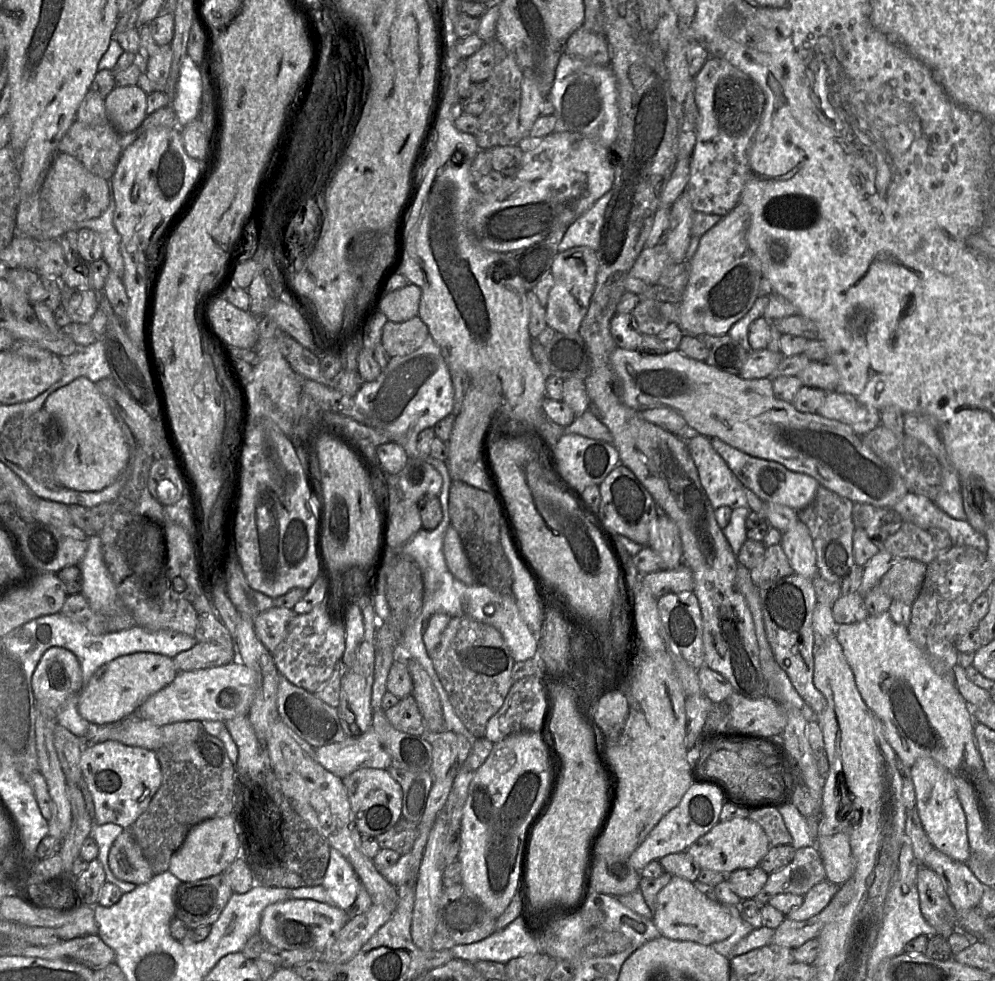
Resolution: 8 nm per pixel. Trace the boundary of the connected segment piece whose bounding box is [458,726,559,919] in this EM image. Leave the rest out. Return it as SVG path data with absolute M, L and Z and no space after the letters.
M541 726L538 732L515 732L493 743L491 753L475 771L462 810L461 847L458 860L462 884L477 896L488 912L499 918L519 889L522 854L527 831L534 815L550 796L559 776L559 761L546 743Z

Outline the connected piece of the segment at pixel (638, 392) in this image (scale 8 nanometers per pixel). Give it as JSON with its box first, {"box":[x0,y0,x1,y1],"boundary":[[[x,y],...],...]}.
{"box":[609,347,909,508],"boundary":[[[616,347],[609,357],[609,363],[618,382],[621,401],[634,410],[672,408],[700,435],[718,438],[751,456],[775,461],[791,471],[807,474],[823,487],[853,503],[892,508],[909,492],[899,474],[865,444],[863,436],[838,420],[828,419],[817,413],[800,412],[791,402],[776,398],[773,380],[770,378],[743,379],[706,362],[689,358],[678,349],[661,355],[649,355],[639,350]]]}

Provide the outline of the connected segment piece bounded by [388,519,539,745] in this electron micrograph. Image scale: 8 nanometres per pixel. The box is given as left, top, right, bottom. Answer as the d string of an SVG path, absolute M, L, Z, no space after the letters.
M444 519L443 521L439 523L439 525L434 530L426 530L424 528L421 528L413 538L411 538L408 542L403 544L401 547L397 548L396 551L388 551L388 552L395 552L398 555L401 556L409 556L411 559L415 561L418 568L423 574L423 587L425 587L427 591L426 600L423 601L422 607L420 609L420 612L417 616L417 618L408 626L406 629L403 638L401 640L401 643L398 644L396 647L394 647L394 659L403 659L407 662L409 658L416 659L420 665L426 670L428 675L430 676L434 687L436 687L438 693L440 702L442 705L443 710L443 716L445 721L445 729L454 732L455 734L461 734L464 735L473 745L473 743L476 741L476 737L466 728L466 726L463 724L463 722L460 720L460 718L457 716L457 714L454 711L454 708L450 702L449 696L447 692L445 691L438 674L435 670L435 667L433 665L432 659L429 656L429 653L426 649L425 643L424 643L424 632L427 628L428 621L436 612L442 612L446 613L452 618L454 617L471 617L474 620L489 624L493 627L495 627L503 636L511 654L512 657L516 662L519 661L525 661L530 658L533 658L538 653L538 643L539 638L536 636L527 626L527 624L522 619L519 608L517 605L516 598L512 594L512 588L511 592L501 592L496 591L495 589L491 589L488 586L485 586L483 584L475 584L475 585L468 585L457 579L448 569L444 552L443 552L443 544L444 544L444 536L446 533L447 528L450 526L450 519Z

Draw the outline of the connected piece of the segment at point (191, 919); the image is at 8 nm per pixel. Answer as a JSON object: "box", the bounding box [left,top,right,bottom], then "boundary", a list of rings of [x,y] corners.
{"box":[173,872,232,930],"boundary":[[[224,872],[197,881],[182,882],[173,895],[176,917],[182,920],[189,930],[212,925],[219,918],[232,894],[230,881]]]}

